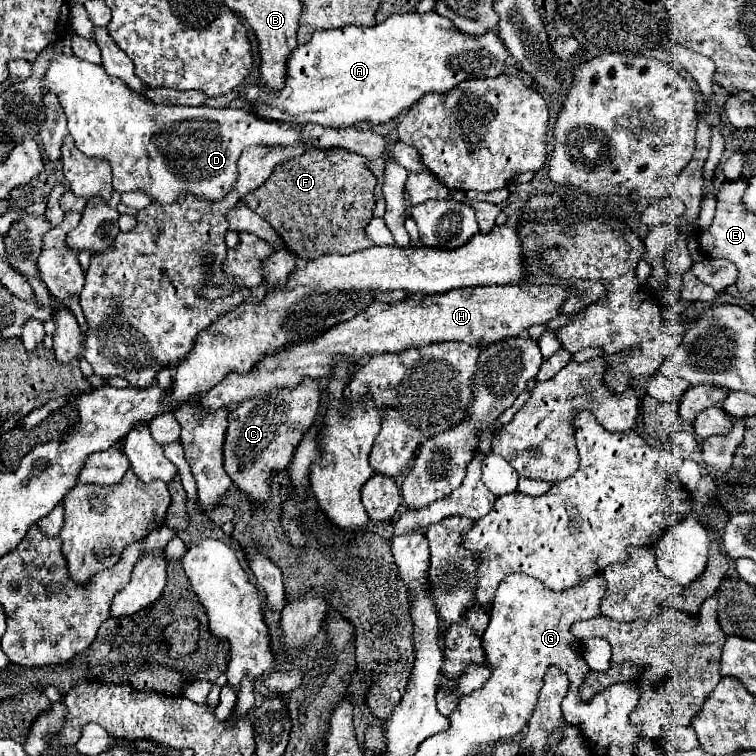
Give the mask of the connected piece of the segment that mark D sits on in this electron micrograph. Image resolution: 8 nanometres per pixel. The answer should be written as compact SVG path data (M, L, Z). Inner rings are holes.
M77 56L53 58L43 80L45 92L59 96L67 116L69 134L75 146L89 158L103 158L113 168L115 192L143 192L153 202L167 206L185 194L217 202L225 198L239 176L237 158L241 150L257 144L293 144L299 142L299 128L293 124L277 124L255 116L243 108L209 108L209 106L161 106L145 98L145 92L133 94L121 78L109 76L103 66L89 64Z

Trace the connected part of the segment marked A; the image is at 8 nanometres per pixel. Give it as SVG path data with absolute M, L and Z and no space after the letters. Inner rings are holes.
M435 10L433 12L425 12L425 14L419 14L419 12L407 12L407 14L391 14L385 22L381 24L375 24L375 26L345 26L345 28L337 28L337 30L317 30L313 34L313 38L309 40L309 44L305 46L297 46L291 56L289 56L289 62L287 62L287 84L283 88L283 92L273 92L273 90L267 90L261 82L257 82L255 86L249 86L243 90L245 98L249 102L253 102L257 114L265 116L265 118L271 118L271 120L289 120L289 122L297 122L297 124L307 124L307 122L315 122L315 124L321 124L321 126L329 126L329 128L345 128L345 126L353 126L357 122L371 122L371 124L385 124L385 122L391 122L397 114L401 114L403 110L407 110L409 106L413 106L413 102L419 102L425 94L445 94L449 90L453 90L453 86L457 86L459 82L463 80L473 80L473 78L495 78L495 76L501 76L501 74L507 74L507 60L509 60L509 52L507 52L507 46L499 40L499 34L495 30L487 30L485 34L477 34L477 36L471 36L471 34L461 34L453 22L449 22L449 18L445 16L439 16Z

